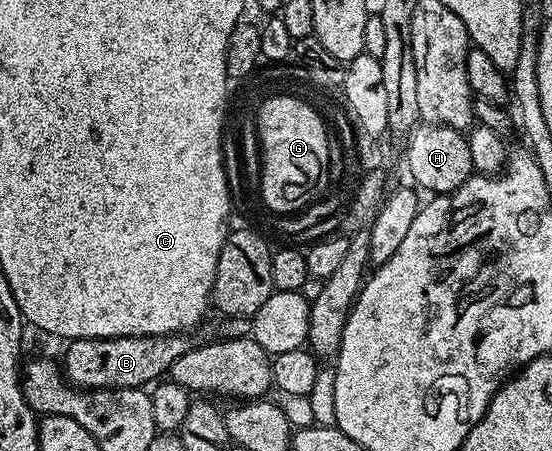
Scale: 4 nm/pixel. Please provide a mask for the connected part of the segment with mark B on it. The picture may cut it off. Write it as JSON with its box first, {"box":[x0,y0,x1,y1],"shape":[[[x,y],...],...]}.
{"box":[60,334,192,388],"shape":[[[186,334],[173,336],[117,336],[111,340],[75,340],[67,343],[66,357],[61,357],[60,367],[67,380],[75,388],[146,388],[161,381],[169,373],[172,362],[180,354],[188,354],[192,347],[191,337]]]}

